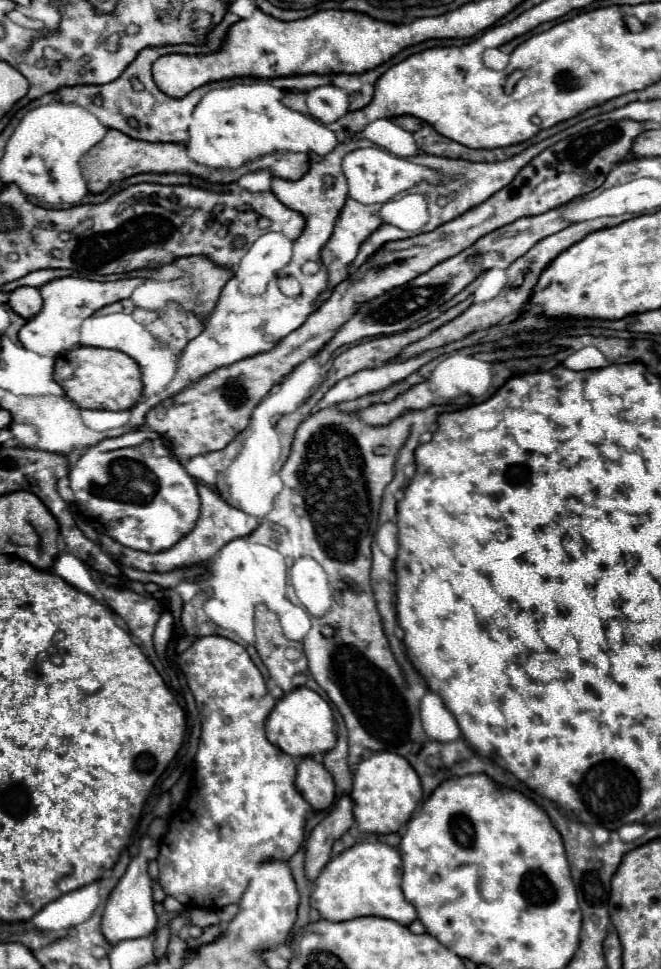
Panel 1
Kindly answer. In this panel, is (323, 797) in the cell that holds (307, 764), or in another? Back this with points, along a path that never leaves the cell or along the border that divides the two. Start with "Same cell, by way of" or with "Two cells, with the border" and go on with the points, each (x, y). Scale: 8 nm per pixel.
Same cell, by way of (308, 785)

